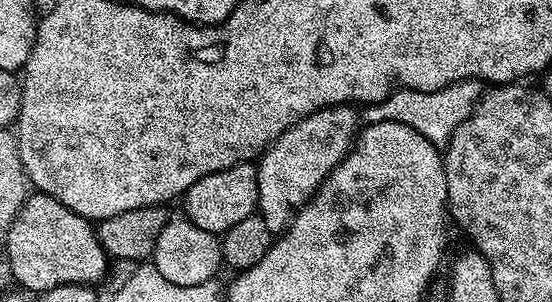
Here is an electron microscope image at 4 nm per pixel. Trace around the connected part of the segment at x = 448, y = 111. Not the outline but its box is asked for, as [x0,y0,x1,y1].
[364,79,483,145]

